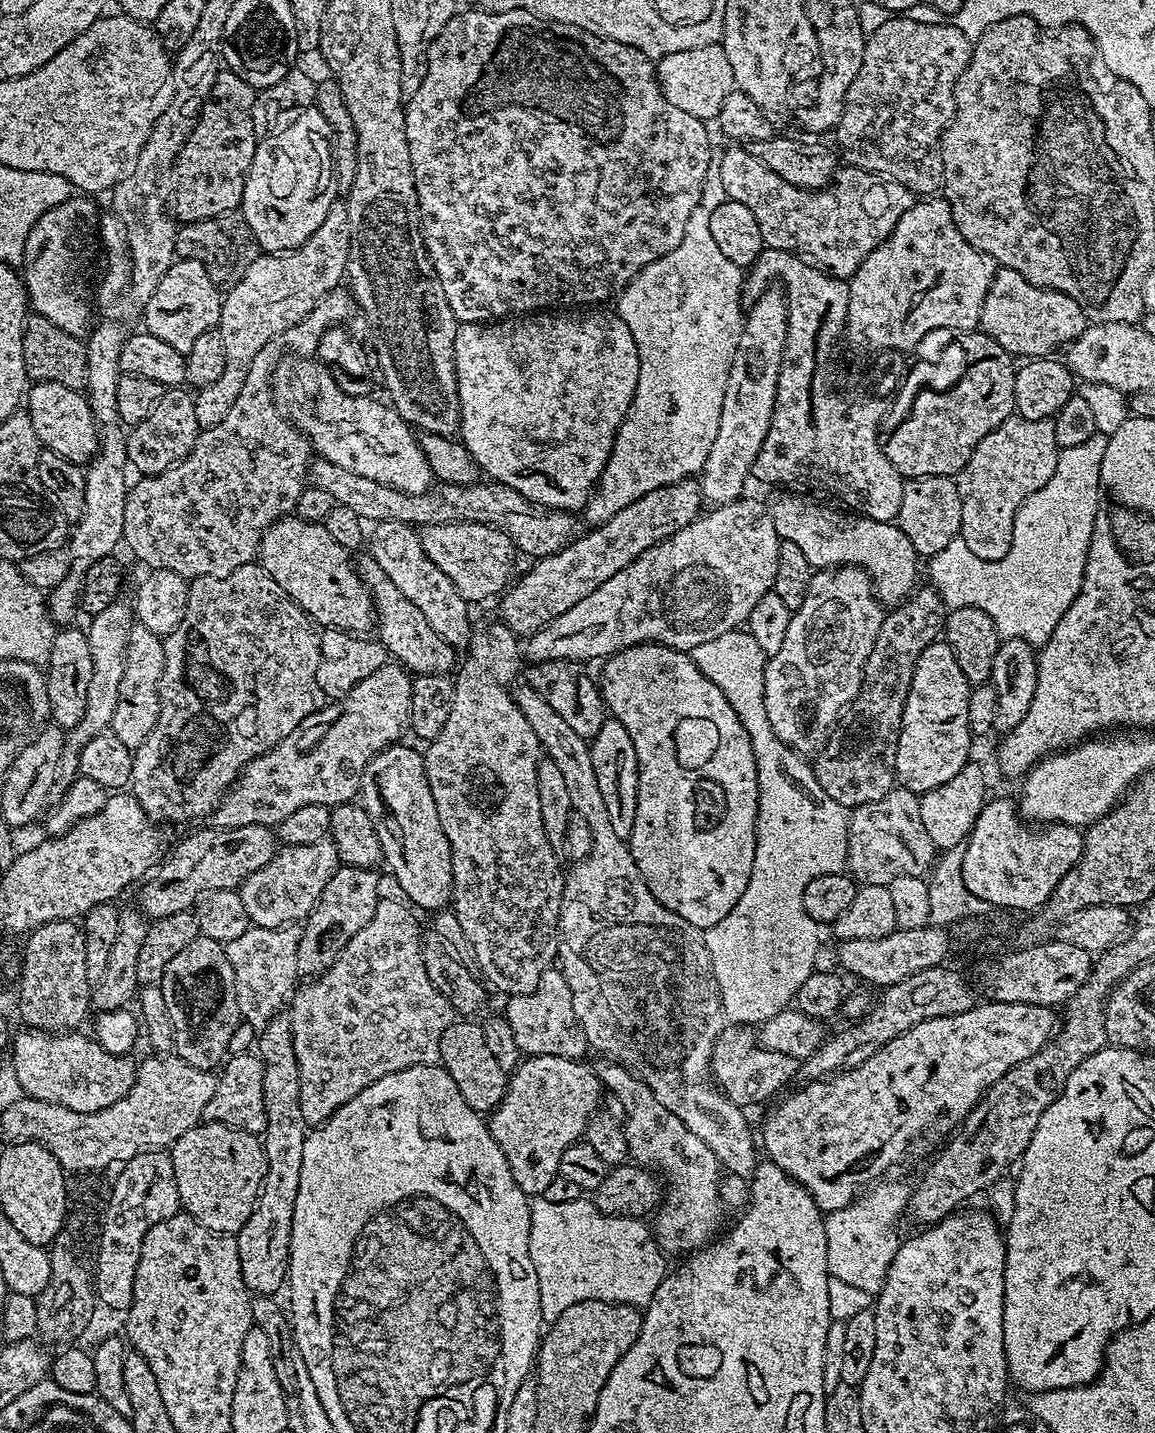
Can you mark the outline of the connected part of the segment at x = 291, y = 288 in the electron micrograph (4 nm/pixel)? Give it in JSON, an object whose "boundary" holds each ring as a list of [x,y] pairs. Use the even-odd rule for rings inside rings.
{"boundary":[[[336,198],[326,214],[326,222],[322,222],[302,246],[289,252],[257,255],[240,281],[223,293],[218,330],[222,334],[222,346],[226,346],[226,370],[222,370],[216,382],[195,393],[194,414],[198,414],[201,429],[226,418],[238,394],[242,394],[242,386],[246,386],[246,374],[250,362],[254,362],[254,354],[287,328],[302,322],[330,290],[341,287],[348,271],[349,250],[348,206],[343,199]]]}

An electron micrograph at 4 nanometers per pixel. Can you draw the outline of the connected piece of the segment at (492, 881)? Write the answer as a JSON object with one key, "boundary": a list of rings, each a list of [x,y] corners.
{"boundary":[[[501,622],[488,624],[485,628],[477,627],[473,631],[472,639],[466,649],[468,657],[459,665],[454,676],[454,698],[450,702],[450,714],[446,717],[446,726],[442,726],[442,734],[427,745],[428,752],[423,753],[426,766],[426,778],[430,782],[430,794],[434,794],[434,806],[438,806],[438,822],[442,822],[442,830],[446,834],[446,842],[450,842],[452,855],[452,900],[457,916],[458,926],[465,936],[467,948],[472,952],[472,960],[478,969],[479,975],[489,985],[493,984],[500,992],[505,992],[505,997],[511,998],[530,994],[534,986],[538,986],[538,978],[547,968],[553,967],[558,960],[558,929],[560,926],[560,903],[564,889],[565,873],[560,872],[560,864],[556,861],[557,853],[544,837],[542,826],[542,806],[538,806],[538,766],[542,759],[542,745],[538,734],[534,734],[530,722],[526,722],[526,714],[516,704],[515,695],[508,692],[507,684],[516,676],[516,671],[522,665],[522,648],[516,645],[518,636],[507,625]]]}

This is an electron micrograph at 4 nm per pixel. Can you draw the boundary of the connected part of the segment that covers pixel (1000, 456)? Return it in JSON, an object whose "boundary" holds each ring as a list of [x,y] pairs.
{"boundary":[[[1012,415],[1002,422],[978,446],[974,446],[974,454],[970,454],[970,462],[966,462],[964,469],[955,476],[958,486],[958,498],[962,498],[962,526],[960,527],[959,539],[970,546],[970,554],[978,554],[983,560],[1001,560],[1012,545],[1014,538],[1014,518],[1018,510],[1026,502],[1030,494],[1034,494],[1046,482],[1050,482],[1050,474],[1054,474],[1056,463],[1060,457],[1060,449],[1056,447],[1054,438],[1054,419],[1031,420]]]}

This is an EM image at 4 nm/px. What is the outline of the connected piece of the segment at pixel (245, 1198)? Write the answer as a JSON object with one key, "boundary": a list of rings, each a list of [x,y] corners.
{"boundary":[[[201,1122],[170,1145],[170,1155],[181,1209],[212,1232],[240,1232],[264,1185],[266,1154],[261,1137],[225,1124]]]}

